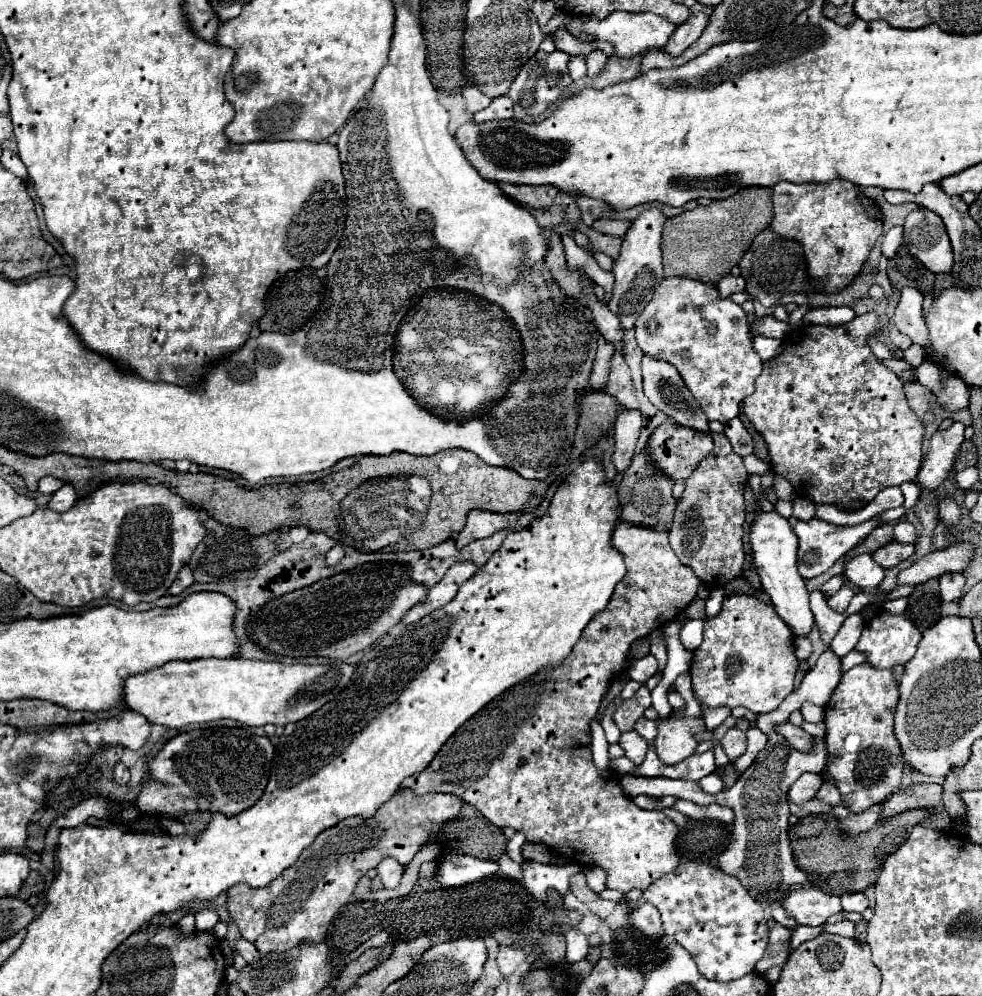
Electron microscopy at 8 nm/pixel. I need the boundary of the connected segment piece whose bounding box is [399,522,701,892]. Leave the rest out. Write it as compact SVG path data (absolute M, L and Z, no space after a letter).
M619 522L615 526L611 546L621 552L627 574L615 586L615 592L607 608L585 626L579 642L571 654L559 666L545 666L527 680L517 682L473 718L469 718L451 738L435 760L419 774L401 782L399 790L411 790L413 794L447 792L475 806L491 824L505 828L511 826L527 834L529 842L541 842L559 854L573 858L583 866L601 866L607 870L607 888L629 892L633 888L645 890L655 880L675 870L679 854L675 840L679 828L663 814L641 810L633 800L623 794L619 774L615 770L599 770L591 758L591 722L595 720L601 700L615 676L627 668L627 654L637 638L645 638L653 630L659 630L673 622L695 598L701 584L691 568L683 566L669 546L667 532L643 530L643 526L631 526Z

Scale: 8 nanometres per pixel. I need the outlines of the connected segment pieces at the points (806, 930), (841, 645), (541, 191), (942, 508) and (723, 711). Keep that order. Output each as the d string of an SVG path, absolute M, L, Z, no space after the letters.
M797 926L797 928L791 932L789 952L793 952L801 942L811 940L811 938L817 938L819 934L821 934L821 930L819 930L819 928L811 928L811 926Z
M851 614L851 616L845 620L845 624L841 626L841 630L837 632L837 636L833 638L833 642L831 642L829 648L831 648L839 658L847 656L847 654L855 648L861 630L863 630L863 616L861 616L861 614Z
M499 184L499 188L515 202L519 204L527 204L531 208L549 208L553 206L555 196L559 194L559 190L555 190L553 186L511 186L511 184Z
M943 500L939 504L939 520L945 524L957 524L961 518L961 510L953 500Z
M703 708L705 710L705 724L707 724L707 728L711 728L711 730L715 730L717 726L721 726L723 724L723 720L727 718L727 708Z

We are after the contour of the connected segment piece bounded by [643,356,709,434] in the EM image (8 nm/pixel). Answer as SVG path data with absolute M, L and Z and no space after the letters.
M643 356L643 390L645 390L645 396L651 400L651 404L655 408L659 408L665 416L673 418L677 424L693 428L697 432L705 432L705 434L709 432L707 416L703 414L699 402L695 402L695 398L691 398L691 392L687 390L687 386L683 386L679 372L669 362Z

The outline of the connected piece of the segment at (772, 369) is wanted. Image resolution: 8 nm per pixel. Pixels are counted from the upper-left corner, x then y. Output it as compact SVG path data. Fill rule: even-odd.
M867 312L843 326L799 326L783 338L783 352L763 362L757 388L743 400L743 414L763 436L773 474L791 482L795 496L809 496L815 504L857 510L877 492L911 482L921 466L925 424L909 408L903 382L881 366L867 346L869 336L881 332L879 316Z

